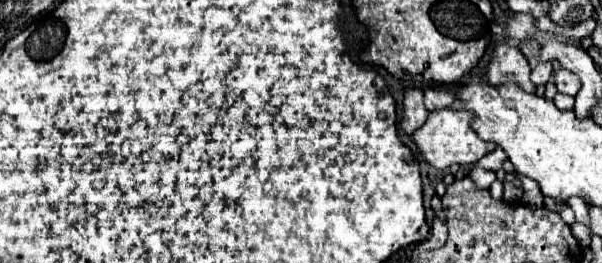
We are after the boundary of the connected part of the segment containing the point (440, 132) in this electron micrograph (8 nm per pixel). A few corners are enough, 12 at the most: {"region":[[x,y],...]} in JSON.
{"region":[[429,112],[411,134],[435,168],[475,164],[495,150],[471,128],[471,114]]}

